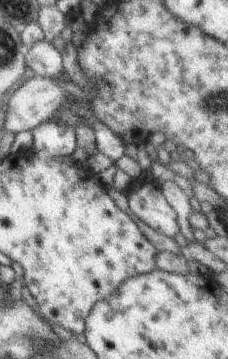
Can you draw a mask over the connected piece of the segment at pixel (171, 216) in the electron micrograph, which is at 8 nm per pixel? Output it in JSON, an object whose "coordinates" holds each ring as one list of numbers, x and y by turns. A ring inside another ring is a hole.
{"coordinates":[[145,175,134,182,126,194,130,213,142,221,150,232,174,238,181,231,177,214,164,198,157,180]]}

